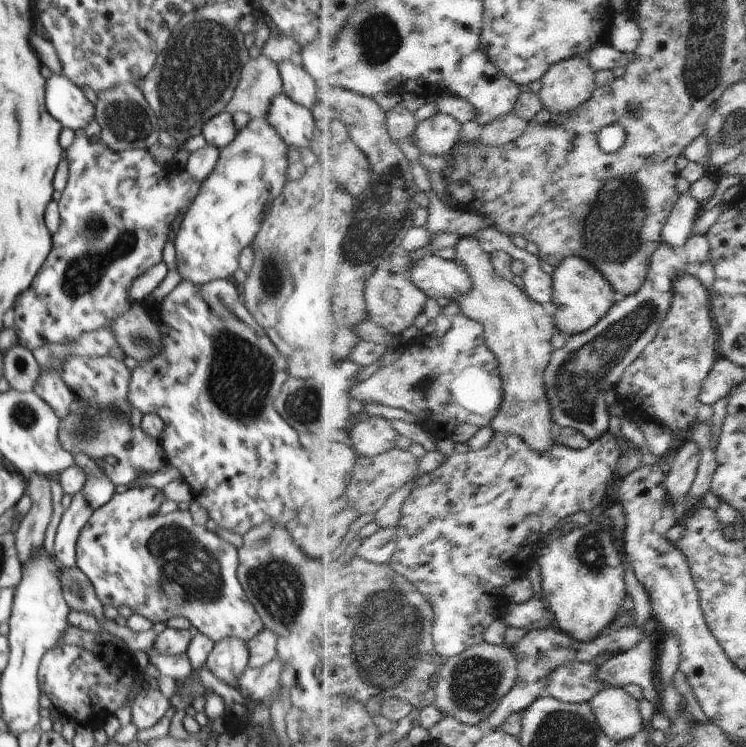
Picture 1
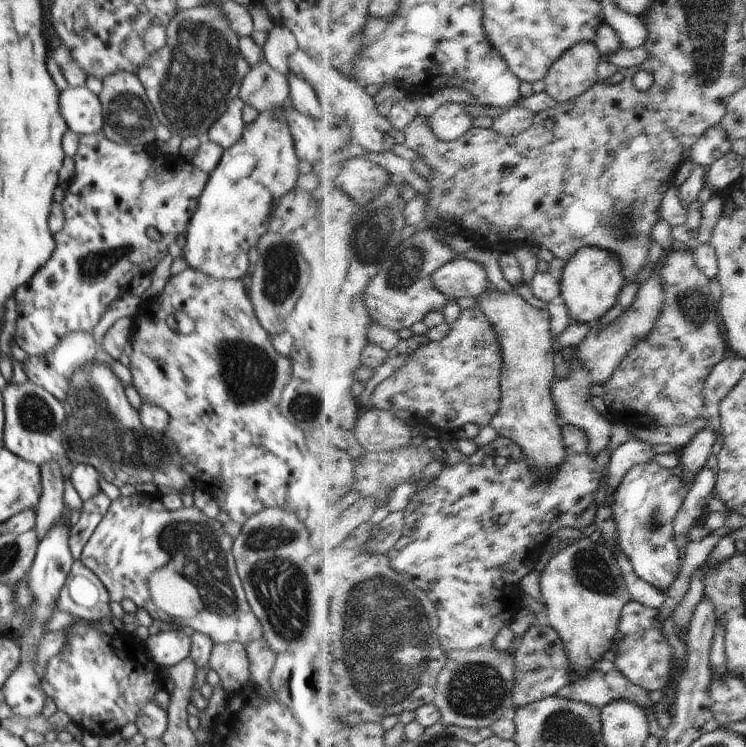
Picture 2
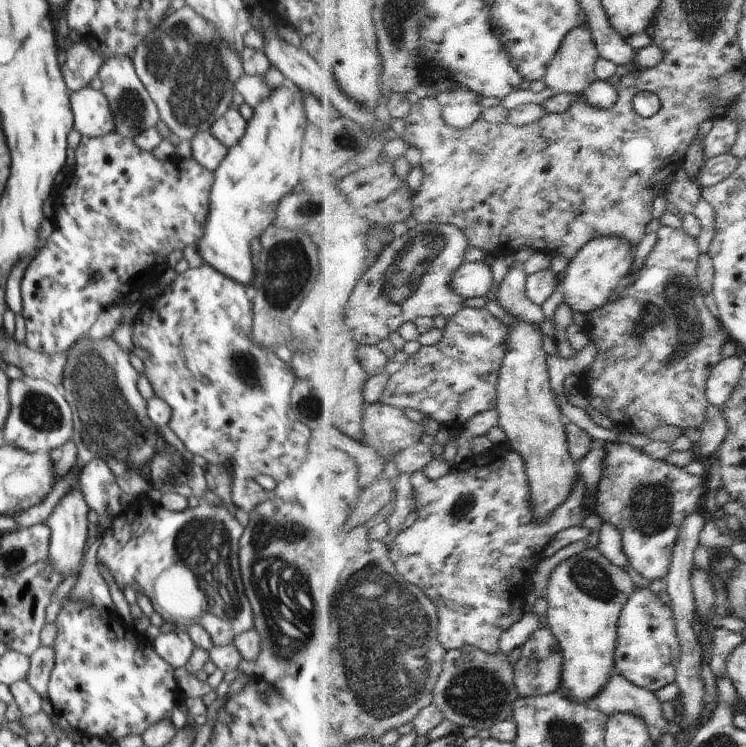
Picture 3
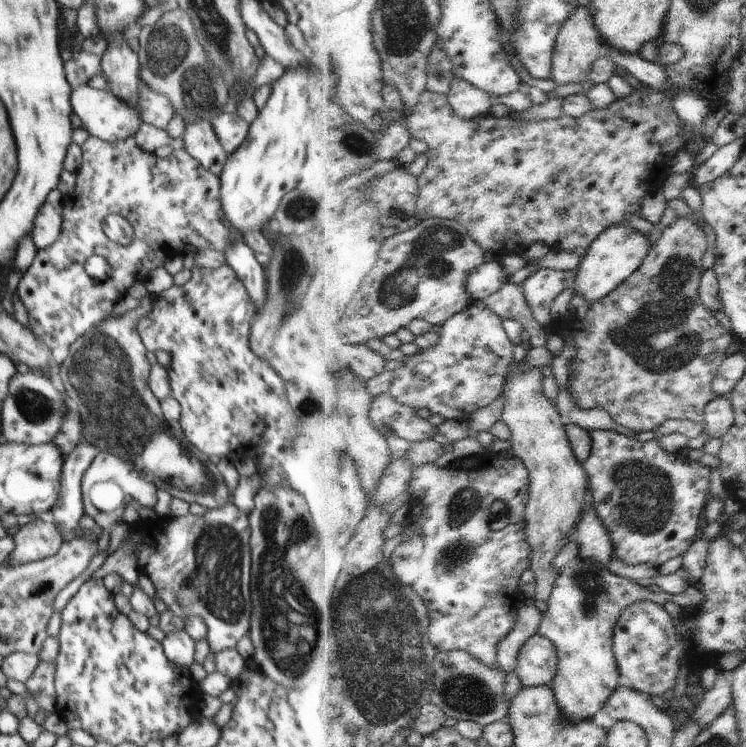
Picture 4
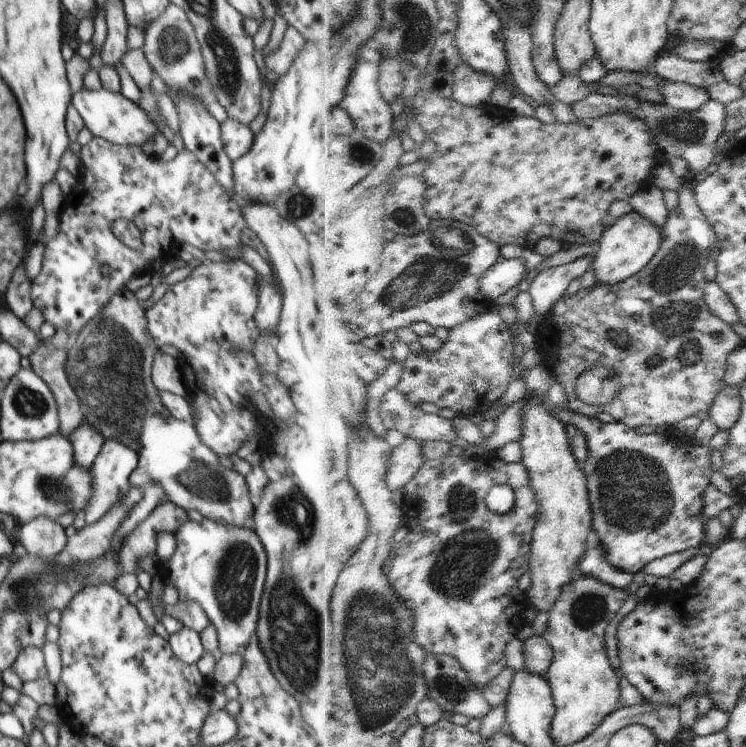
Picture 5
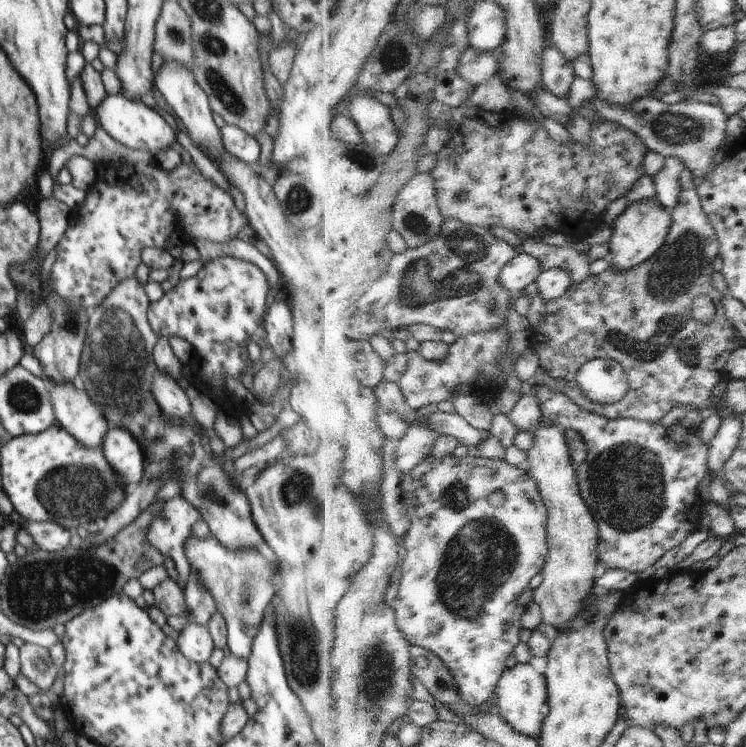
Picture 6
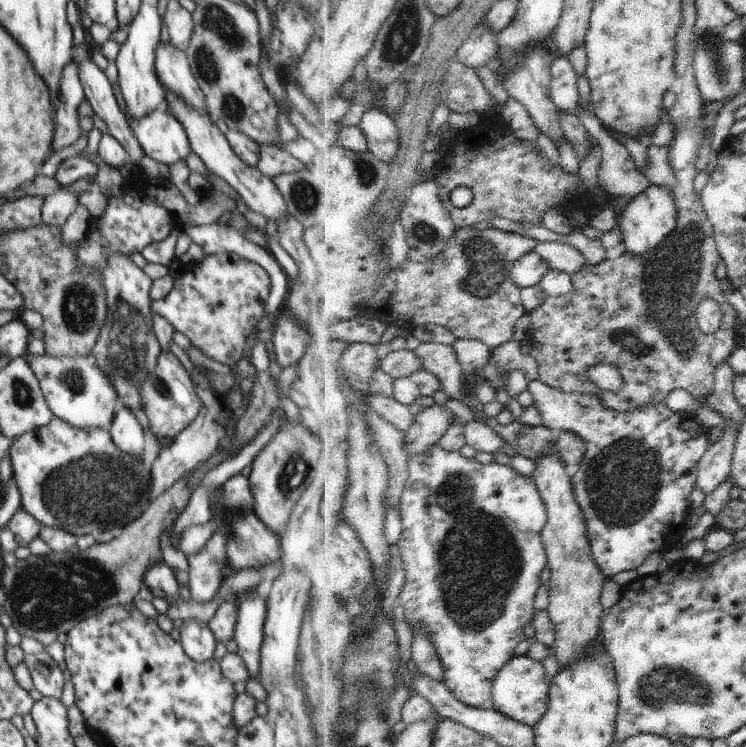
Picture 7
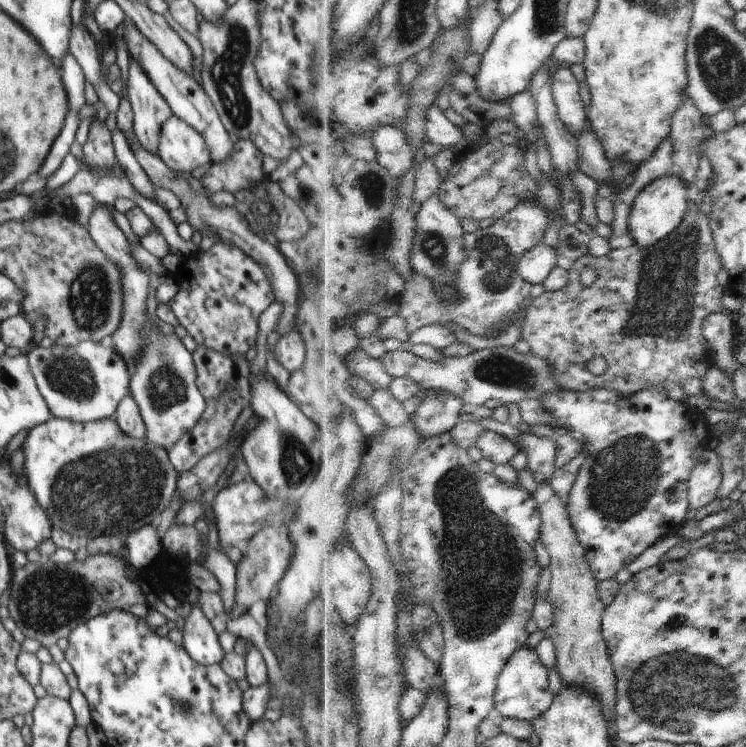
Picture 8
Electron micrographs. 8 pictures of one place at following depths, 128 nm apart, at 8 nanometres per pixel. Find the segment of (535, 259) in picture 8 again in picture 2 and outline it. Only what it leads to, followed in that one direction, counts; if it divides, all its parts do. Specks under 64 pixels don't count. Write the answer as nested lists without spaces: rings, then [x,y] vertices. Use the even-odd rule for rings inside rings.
[[[454,260],[436,272],[436,286],[450,298],[460,300],[473,296],[479,299],[493,287],[488,270],[474,260]]]

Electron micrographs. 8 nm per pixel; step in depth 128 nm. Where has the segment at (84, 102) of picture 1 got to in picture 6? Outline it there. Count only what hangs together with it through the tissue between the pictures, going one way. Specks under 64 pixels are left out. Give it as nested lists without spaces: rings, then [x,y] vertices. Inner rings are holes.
[[[122,93],[116,94],[116,96],[106,96],[100,106],[91,110],[91,115],[95,118],[96,123],[100,124],[116,142],[120,142],[132,150],[157,155],[172,148],[171,146],[177,138],[177,128],[166,114],[159,110],[156,111],[142,102],[130,100]]]

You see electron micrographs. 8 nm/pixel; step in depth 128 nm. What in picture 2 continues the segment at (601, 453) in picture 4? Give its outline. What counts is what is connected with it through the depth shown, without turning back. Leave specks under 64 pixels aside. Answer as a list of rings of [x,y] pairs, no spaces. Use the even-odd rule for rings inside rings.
[[[652,461],[634,466],[612,496],[621,550],[629,557],[637,576],[666,593],[683,571],[684,552],[676,540],[675,522],[694,490],[694,483],[695,480],[682,479],[672,474],[672,469]]]

